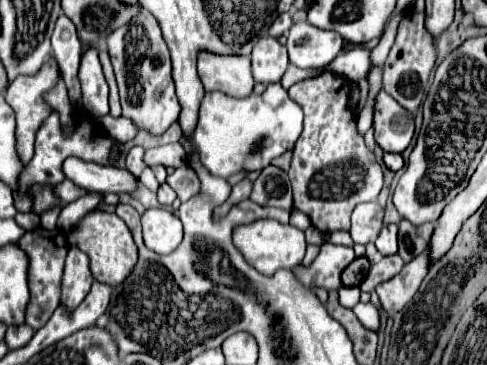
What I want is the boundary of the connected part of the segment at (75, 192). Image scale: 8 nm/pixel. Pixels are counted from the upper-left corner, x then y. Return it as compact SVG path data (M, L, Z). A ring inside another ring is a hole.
M65 179L63 183L57 185L57 195L65 201L65 203L71 203L71 201L77 201L79 197L85 197L87 191L79 185L75 185L71 179Z

